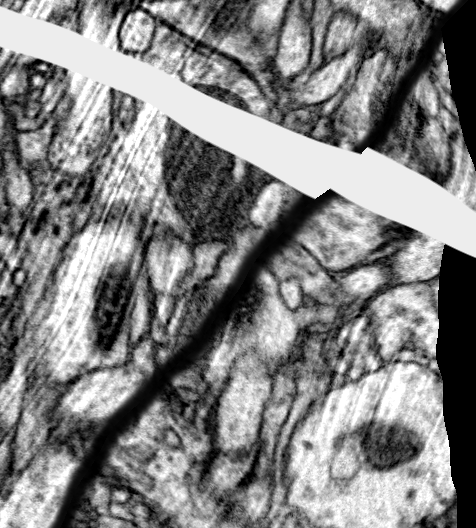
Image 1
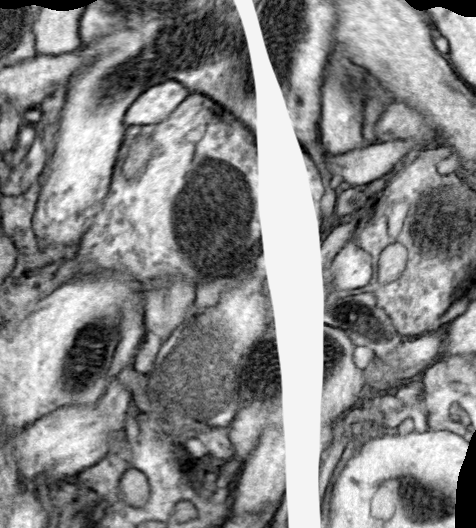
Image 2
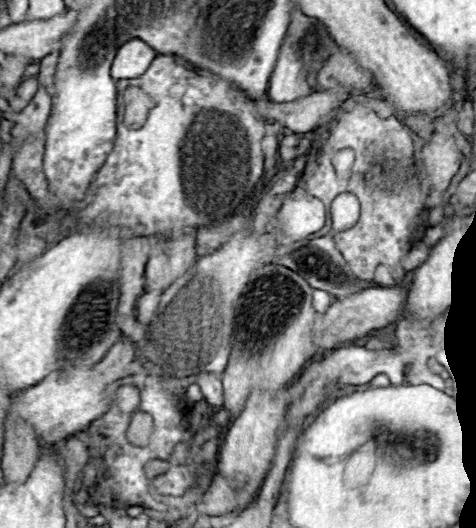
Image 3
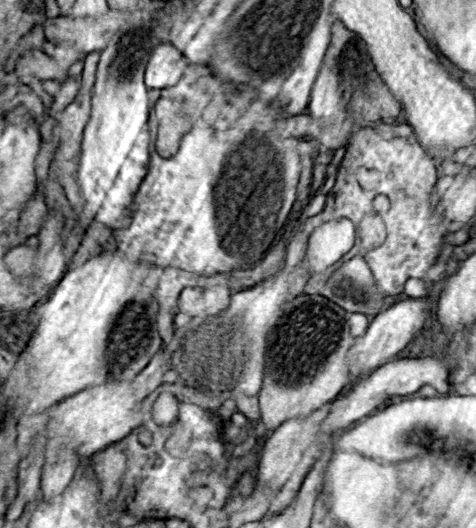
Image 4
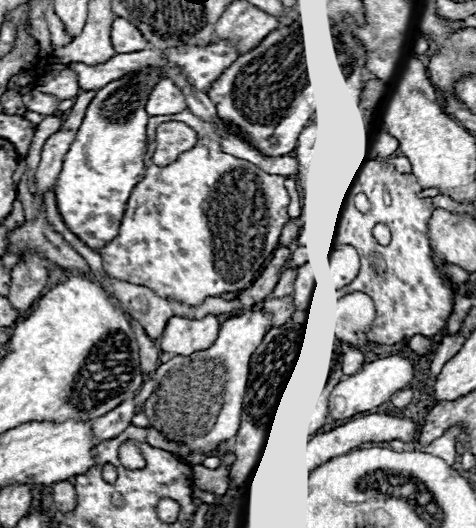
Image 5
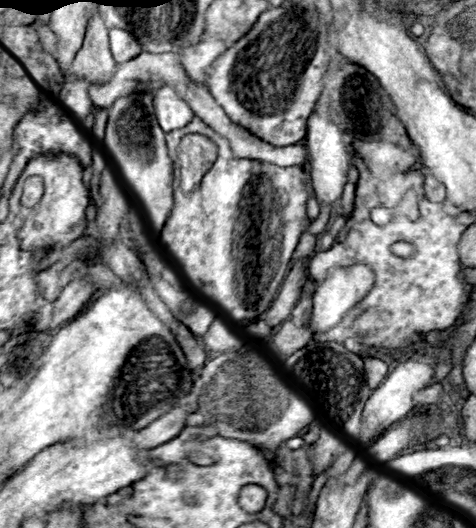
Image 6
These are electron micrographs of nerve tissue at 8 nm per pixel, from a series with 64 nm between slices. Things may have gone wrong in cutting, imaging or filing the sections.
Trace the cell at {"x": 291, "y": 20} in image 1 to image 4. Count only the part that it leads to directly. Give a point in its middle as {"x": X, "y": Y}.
{"x": 326, "y": 103}

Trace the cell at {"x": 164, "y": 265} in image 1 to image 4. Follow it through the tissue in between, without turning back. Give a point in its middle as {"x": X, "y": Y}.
{"x": 195, "y": 302}

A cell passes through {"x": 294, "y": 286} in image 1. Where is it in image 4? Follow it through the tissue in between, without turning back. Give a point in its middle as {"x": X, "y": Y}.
{"x": 359, "y": 323}

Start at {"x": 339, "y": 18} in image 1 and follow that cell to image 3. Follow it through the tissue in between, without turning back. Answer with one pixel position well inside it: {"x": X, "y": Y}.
{"x": 341, "y": 75}

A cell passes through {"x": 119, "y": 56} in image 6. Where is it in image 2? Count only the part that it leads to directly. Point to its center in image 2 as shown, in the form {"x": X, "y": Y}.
{"x": 100, "y": 22}

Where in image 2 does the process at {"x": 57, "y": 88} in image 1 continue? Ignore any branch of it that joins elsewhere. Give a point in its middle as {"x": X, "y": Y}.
{"x": 33, "y": 166}

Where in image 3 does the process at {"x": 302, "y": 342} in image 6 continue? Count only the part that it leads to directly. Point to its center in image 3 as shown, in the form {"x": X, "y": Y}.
{"x": 267, "y": 241}

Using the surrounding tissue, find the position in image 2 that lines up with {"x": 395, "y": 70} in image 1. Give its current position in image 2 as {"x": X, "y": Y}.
{"x": 457, "y": 167}

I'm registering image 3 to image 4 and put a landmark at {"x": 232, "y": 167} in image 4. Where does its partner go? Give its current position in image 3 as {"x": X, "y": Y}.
{"x": 197, "y": 134}

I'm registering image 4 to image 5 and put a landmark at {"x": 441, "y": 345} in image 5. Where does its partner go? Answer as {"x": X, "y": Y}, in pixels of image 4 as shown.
{"x": 431, "y": 285}

